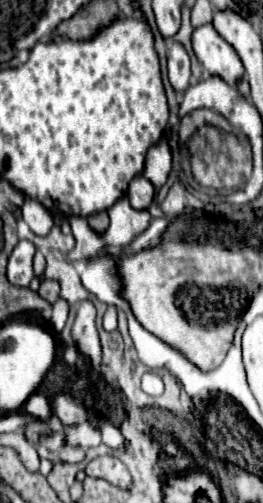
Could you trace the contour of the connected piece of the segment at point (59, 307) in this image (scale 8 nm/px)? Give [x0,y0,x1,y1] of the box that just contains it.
[52,298,68,332]

